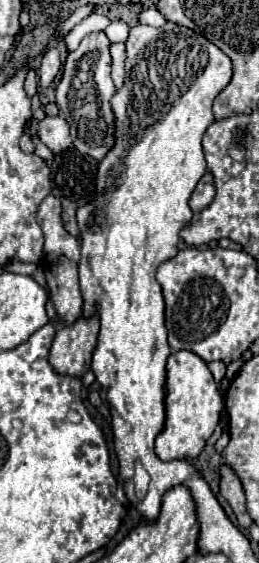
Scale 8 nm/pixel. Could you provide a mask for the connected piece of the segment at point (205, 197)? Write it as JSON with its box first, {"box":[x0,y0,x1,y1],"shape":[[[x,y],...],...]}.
{"box":[190,174,214,212],"shape":[[[204,174],[190,198],[190,208],[192,212],[198,212],[198,210],[204,210],[214,198],[214,184],[212,184],[212,176],[210,174]]]}

